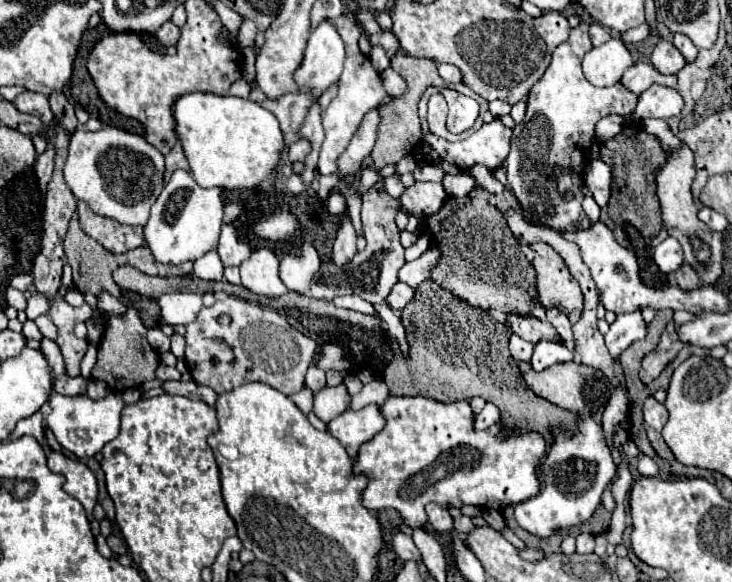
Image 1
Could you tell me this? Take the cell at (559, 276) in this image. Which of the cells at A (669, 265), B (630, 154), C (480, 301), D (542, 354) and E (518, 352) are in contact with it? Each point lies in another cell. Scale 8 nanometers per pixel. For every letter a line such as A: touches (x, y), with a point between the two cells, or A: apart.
A: apart
B: apart
C: touches (535, 284)
D: apart
E: apart

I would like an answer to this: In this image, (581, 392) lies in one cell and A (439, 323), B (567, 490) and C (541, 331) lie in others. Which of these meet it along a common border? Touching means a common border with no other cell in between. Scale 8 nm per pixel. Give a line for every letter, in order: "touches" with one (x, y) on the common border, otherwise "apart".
A: touches (541, 396)
B: touches (590, 414)
C: apart

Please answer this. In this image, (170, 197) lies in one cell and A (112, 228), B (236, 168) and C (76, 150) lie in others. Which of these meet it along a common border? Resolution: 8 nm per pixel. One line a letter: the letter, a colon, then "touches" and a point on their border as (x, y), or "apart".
A: touches (142, 235)
B: touches (205, 186)
C: touches (152, 205)

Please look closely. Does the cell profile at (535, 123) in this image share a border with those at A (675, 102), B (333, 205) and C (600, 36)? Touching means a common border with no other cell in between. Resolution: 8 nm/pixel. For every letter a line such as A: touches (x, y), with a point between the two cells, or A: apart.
A: touches (636, 103)
B: apart
C: touches (588, 34)

